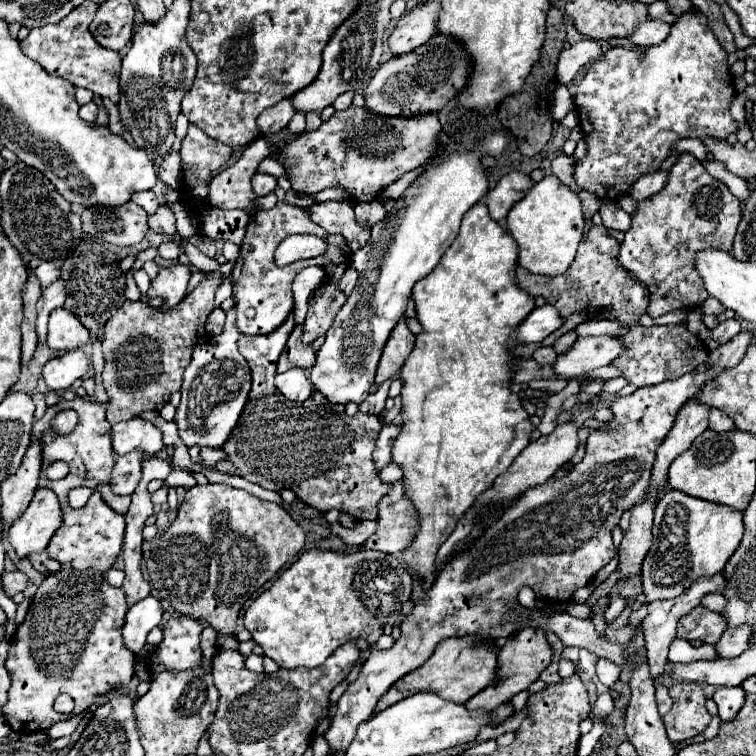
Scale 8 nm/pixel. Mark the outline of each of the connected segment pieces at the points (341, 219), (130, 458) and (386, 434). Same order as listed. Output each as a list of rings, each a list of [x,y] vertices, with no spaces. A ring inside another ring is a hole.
[[[315,202],[305,208],[315,224],[325,228],[329,234],[343,234],[351,250],[359,250],[369,240],[369,228],[361,228],[355,222],[353,208],[347,202]]]
[[[129,452],[119,456],[111,476],[111,490],[119,496],[131,496],[141,480],[141,452]]]
[[[383,426],[381,434],[379,434],[379,440],[377,440],[377,446],[375,446],[375,452],[373,452],[373,462],[375,462],[375,468],[377,470],[383,470],[385,466],[389,466],[391,462],[391,448],[393,448],[393,442],[399,434],[399,426]]]

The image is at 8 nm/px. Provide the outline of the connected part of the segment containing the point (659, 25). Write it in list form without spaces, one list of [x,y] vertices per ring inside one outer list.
[[[649,20],[635,30],[631,40],[639,46],[655,46],[655,44],[661,44],[669,36],[669,30],[671,30],[671,24],[661,22],[661,20]]]

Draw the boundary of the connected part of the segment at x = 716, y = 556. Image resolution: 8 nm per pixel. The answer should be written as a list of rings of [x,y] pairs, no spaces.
[[[669,490],[655,506],[653,538],[641,572],[647,602],[675,598],[697,578],[721,572],[743,538],[743,520],[741,512],[731,506],[703,502],[701,498],[693,498],[679,490]]]

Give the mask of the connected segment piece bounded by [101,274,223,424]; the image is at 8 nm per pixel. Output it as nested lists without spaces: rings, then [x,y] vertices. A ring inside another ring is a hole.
[[[205,274],[205,280],[175,308],[159,310],[141,300],[125,300],[119,312],[111,316],[105,324],[103,352],[107,362],[101,374],[103,386],[111,398],[107,404],[107,420],[111,424],[129,420],[145,410],[159,412],[169,402],[169,396],[181,390],[183,370],[191,362],[193,348],[207,340],[205,320],[215,308],[213,296],[221,284],[223,278]]]

